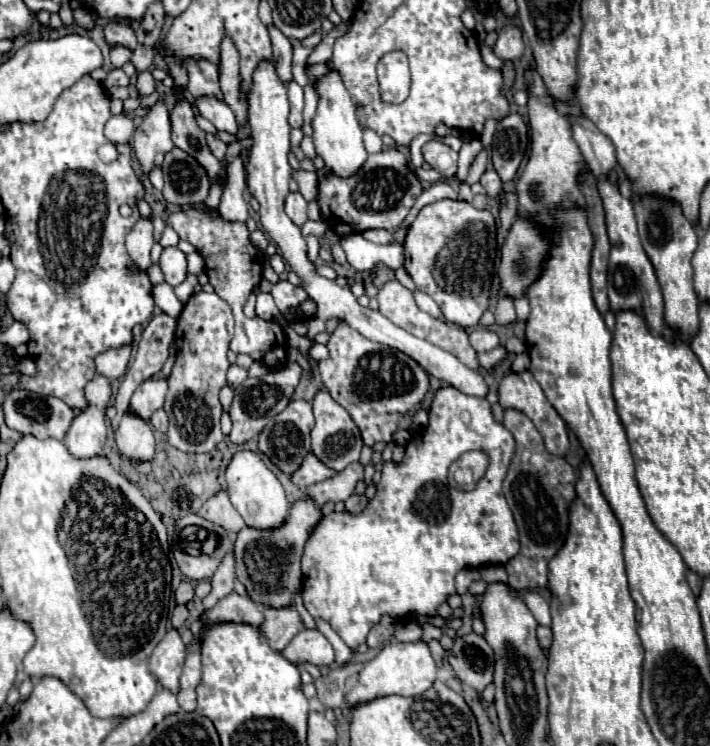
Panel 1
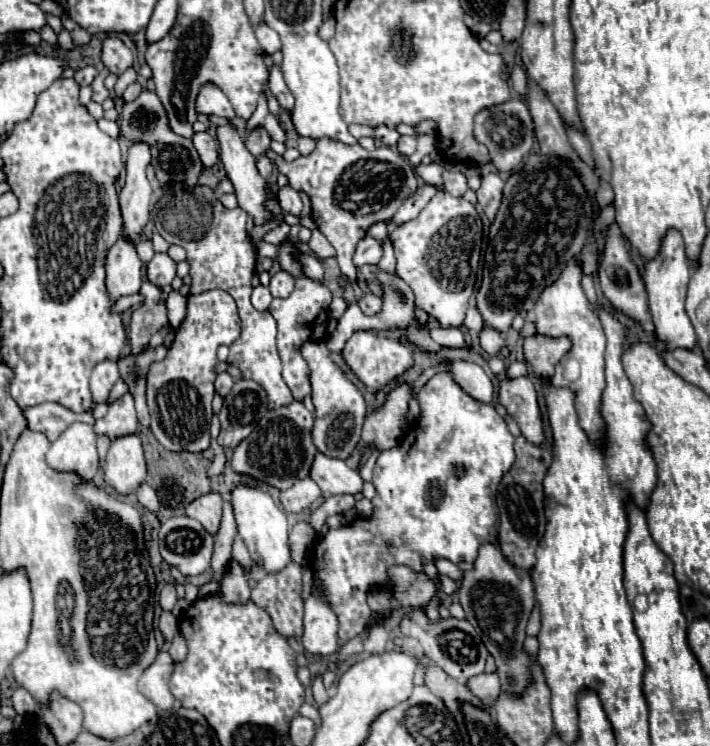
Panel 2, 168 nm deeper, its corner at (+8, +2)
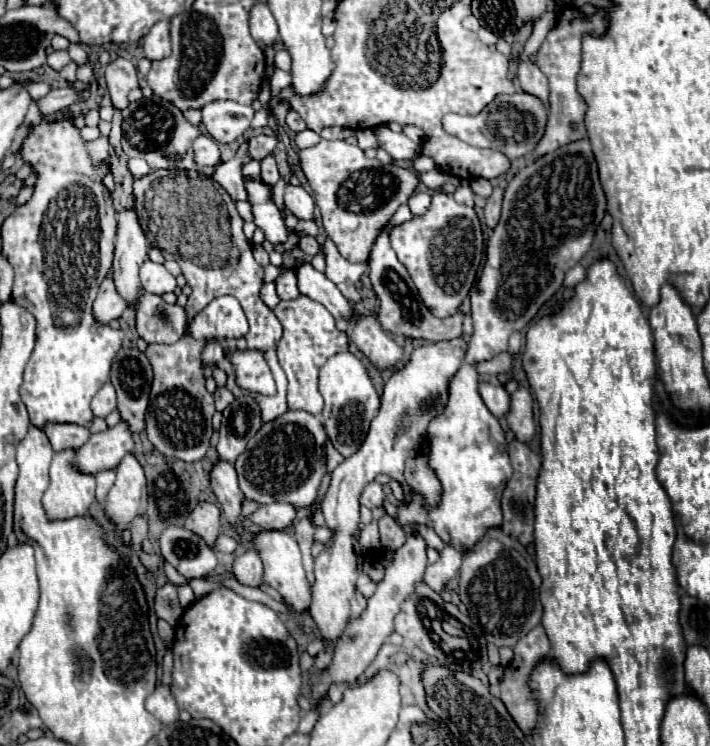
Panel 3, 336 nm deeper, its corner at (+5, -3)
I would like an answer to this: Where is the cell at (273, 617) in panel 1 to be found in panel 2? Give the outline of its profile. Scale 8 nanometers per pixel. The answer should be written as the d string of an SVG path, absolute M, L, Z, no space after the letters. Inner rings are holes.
M292 561L284 571L266 575L252 589L252 601L266 607L274 627L284 637L302 637L304 633L304 599L302 599L302 567Z

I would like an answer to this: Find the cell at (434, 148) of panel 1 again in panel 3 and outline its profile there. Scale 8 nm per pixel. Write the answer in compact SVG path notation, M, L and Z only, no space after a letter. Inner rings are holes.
M379 126L377 138L395 162L399 162L399 160L413 162L419 158L419 146L413 140L409 140L405 134L395 134L387 126Z

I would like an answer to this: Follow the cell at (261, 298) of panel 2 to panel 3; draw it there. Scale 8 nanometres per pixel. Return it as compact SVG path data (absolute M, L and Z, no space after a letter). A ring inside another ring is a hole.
M275 282L263 284L263 288L261 288L261 300L263 300L269 308L275 308L275 306L279 304L279 296L277 296L277 292L275 292Z

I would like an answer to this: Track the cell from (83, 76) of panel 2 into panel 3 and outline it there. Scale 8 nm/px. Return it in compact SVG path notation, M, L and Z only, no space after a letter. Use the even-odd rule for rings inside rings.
M63 86L63 88L55 88L47 96L39 98L37 104L39 104L41 112L47 116L47 114L55 114L55 112L65 110L71 104L79 102L81 94L83 94L83 90L75 90L73 86Z

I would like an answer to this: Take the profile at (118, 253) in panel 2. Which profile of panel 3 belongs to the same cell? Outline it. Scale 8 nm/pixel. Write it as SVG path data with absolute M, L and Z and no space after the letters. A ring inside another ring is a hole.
M105 278L101 288L99 288L99 294L97 294L97 300L93 304L93 314L99 322L103 324L109 324L113 318L121 318L121 314L129 308L129 304L119 296L119 292L115 292L115 282L113 278Z

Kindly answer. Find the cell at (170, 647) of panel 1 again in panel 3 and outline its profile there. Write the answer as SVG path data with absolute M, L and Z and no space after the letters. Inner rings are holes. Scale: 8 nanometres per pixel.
M159 684L149 696L147 696L147 710L161 720L163 724L171 724L179 718L179 710L177 704L169 692L169 688L165 684Z

